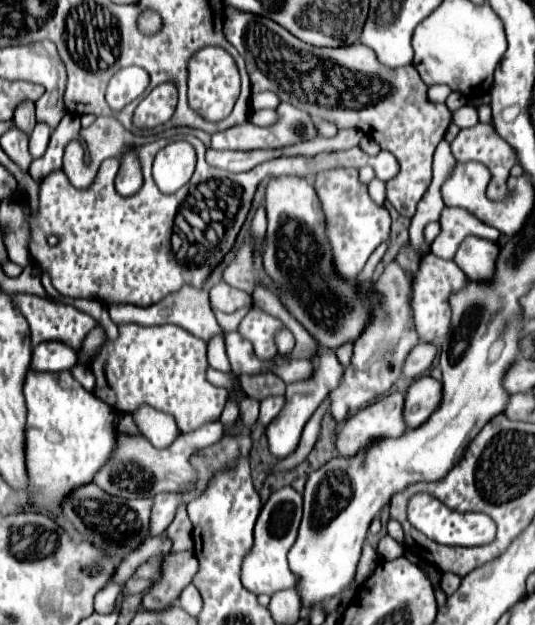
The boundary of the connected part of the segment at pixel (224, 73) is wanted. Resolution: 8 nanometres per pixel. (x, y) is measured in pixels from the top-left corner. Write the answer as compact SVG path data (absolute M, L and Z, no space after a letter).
M203 47L187 63L189 77L189 105L209 121L227 117L239 97L239 71L233 57L221 47Z

